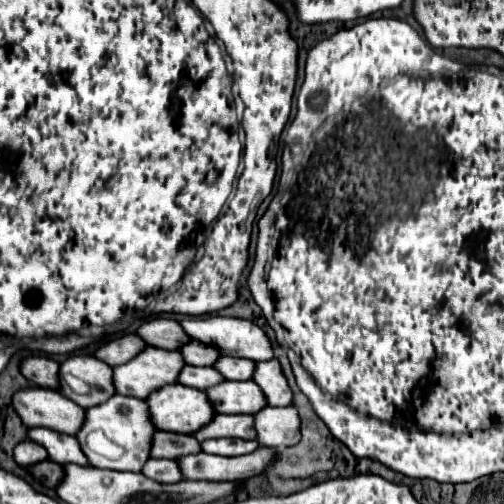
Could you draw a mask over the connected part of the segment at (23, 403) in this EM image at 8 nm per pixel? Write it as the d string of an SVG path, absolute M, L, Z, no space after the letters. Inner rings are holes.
M20 390L14 396L14 408L28 428L48 428L70 436L74 436L86 420L86 412L58 390Z

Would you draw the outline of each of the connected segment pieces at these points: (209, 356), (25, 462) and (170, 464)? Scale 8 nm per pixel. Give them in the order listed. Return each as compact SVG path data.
M188 342L186 346L180 348L184 360L192 366L214 366L216 360L222 356L220 350L216 350L214 346L204 346L202 342Z
M26 440L26 442L22 442L22 446L16 446L14 458L20 466L32 466L32 464L38 464L38 462L46 460L48 452L46 452L44 446L40 446L32 440Z
M150 458L144 464L142 472L148 478L152 478L156 482L162 482L162 484L174 484L174 482L184 480L184 474L182 474L180 464L176 460L154 460L154 458Z

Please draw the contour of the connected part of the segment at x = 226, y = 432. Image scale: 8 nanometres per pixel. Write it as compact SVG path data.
M216 414L214 420L208 426L204 426L204 430L200 430L196 434L196 438L200 438L200 442L204 442L206 438L244 438L244 440L256 440L254 416L250 416L250 414L236 414L236 416Z

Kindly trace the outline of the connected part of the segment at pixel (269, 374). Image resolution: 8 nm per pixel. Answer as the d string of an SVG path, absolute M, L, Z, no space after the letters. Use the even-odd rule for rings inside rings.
M278 360L258 362L254 372L254 382L266 394L268 406L288 406L292 404L292 390L282 374Z

